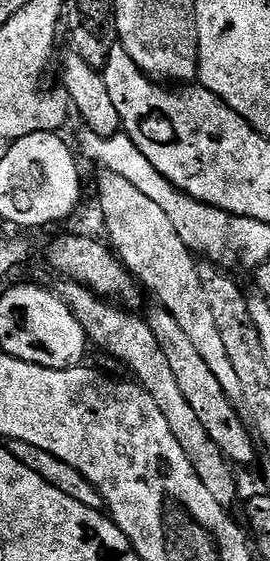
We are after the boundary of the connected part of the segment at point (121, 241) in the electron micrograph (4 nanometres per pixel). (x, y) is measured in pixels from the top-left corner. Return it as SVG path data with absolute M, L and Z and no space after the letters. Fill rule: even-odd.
M102 169L100 173L97 178L97 202L101 205L101 218L109 233L108 245L134 279L161 301L158 302L160 309L175 316L179 328L183 328L191 345L199 351L199 357L215 375L215 380L219 380L223 392L227 392L234 404L240 404L243 400L243 387L227 356L207 301L207 292L203 292L203 280L199 280L197 271L198 259L183 244L183 240L179 240L175 224L171 224L171 219L164 214L163 208L159 208L159 204L143 196L143 192L139 192L131 180L119 176L119 172Z

